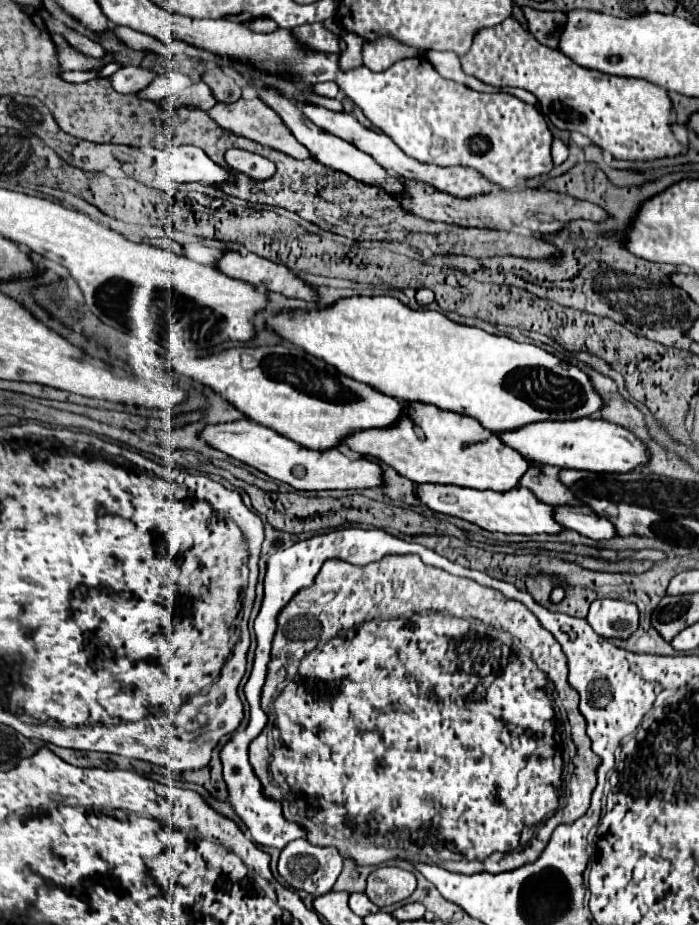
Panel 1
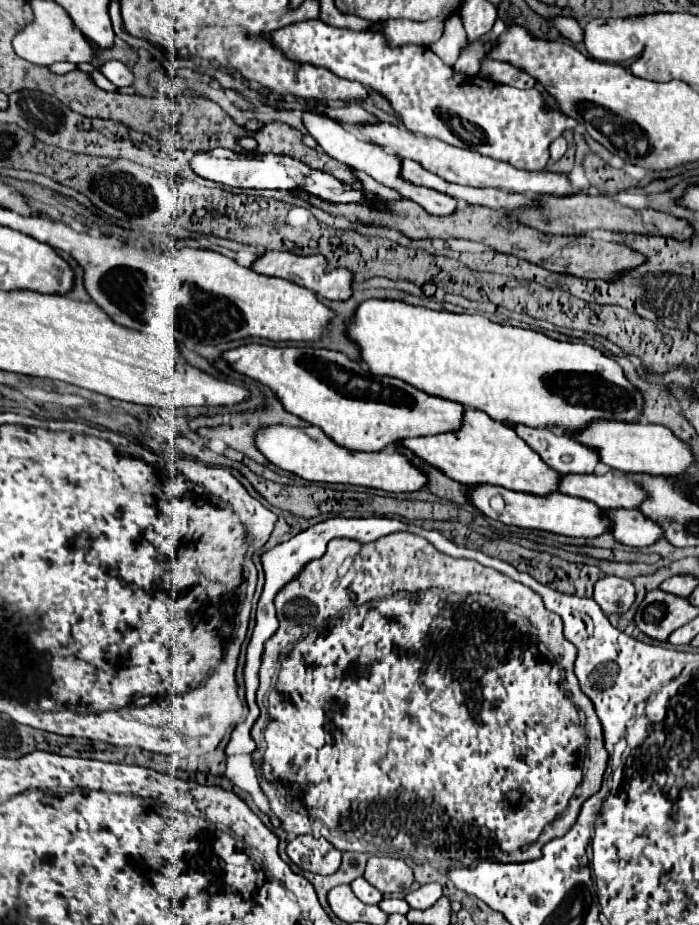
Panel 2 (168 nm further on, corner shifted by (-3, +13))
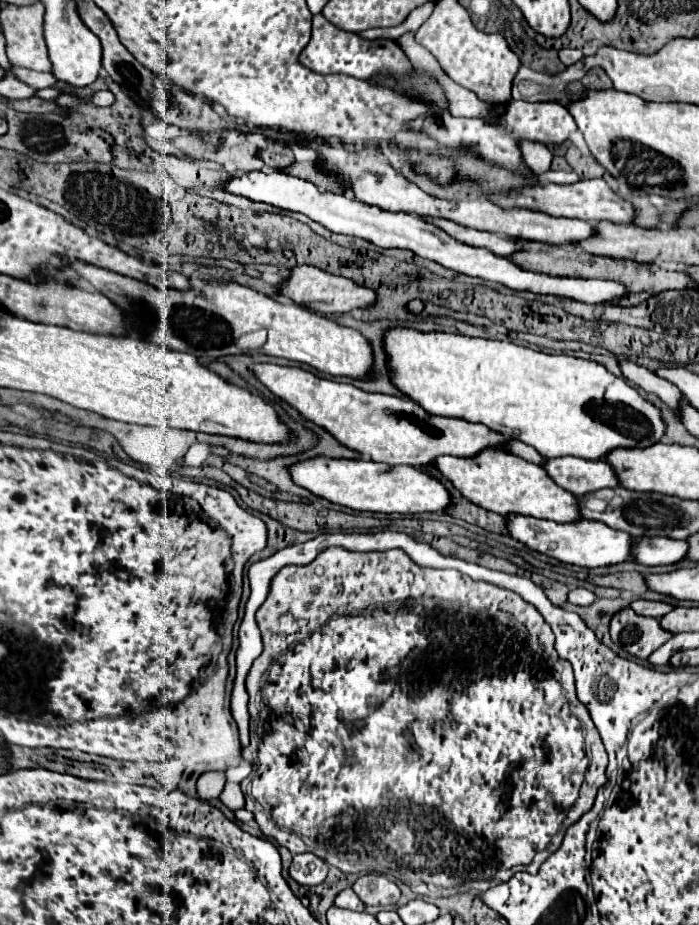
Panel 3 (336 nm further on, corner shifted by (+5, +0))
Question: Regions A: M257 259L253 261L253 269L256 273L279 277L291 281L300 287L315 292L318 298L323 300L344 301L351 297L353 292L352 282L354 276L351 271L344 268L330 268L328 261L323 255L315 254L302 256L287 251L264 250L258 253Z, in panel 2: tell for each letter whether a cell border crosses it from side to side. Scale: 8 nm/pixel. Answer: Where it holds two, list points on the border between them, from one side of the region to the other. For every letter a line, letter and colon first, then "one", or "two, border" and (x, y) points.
A: one

